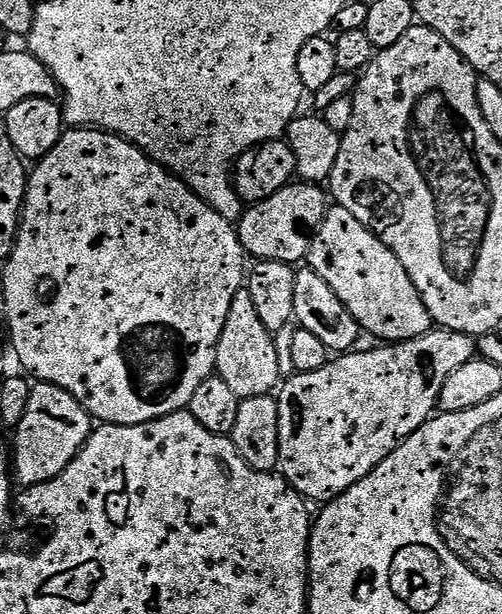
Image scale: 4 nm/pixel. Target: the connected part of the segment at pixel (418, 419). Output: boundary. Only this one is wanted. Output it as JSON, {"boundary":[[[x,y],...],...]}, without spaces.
{"boundary":[[[433,329],[427,335],[419,336],[416,339],[395,342],[393,345],[378,345],[375,351],[362,351],[355,349],[349,353],[342,353],[333,361],[326,363],[324,369],[315,371],[300,371],[290,376],[281,384],[280,399],[285,406],[281,408],[282,422],[282,461],[280,464],[281,474],[287,483],[307,500],[322,499],[321,501],[337,500],[348,489],[352,489],[364,477],[368,477],[385,461],[393,451],[399,447],[412,433],[421,429],[428,420],[435,414],[438,407],[438,399],[445,383],[462,366],[468,365],[476,359],[476,339],[473,335],[465,335],[459,331],[447,331],[445,329]]]}

